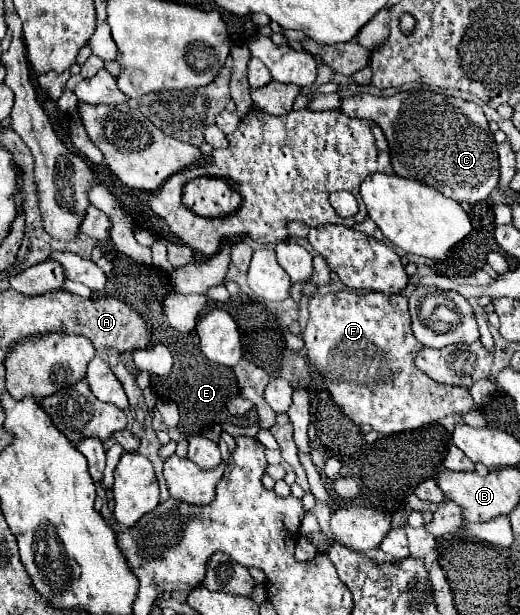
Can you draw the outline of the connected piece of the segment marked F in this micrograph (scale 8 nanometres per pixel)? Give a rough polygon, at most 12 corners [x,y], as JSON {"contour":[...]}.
{"contour":[[313,294],[307,358],[381,434],[475,410],[415,366],[405,296]]}

